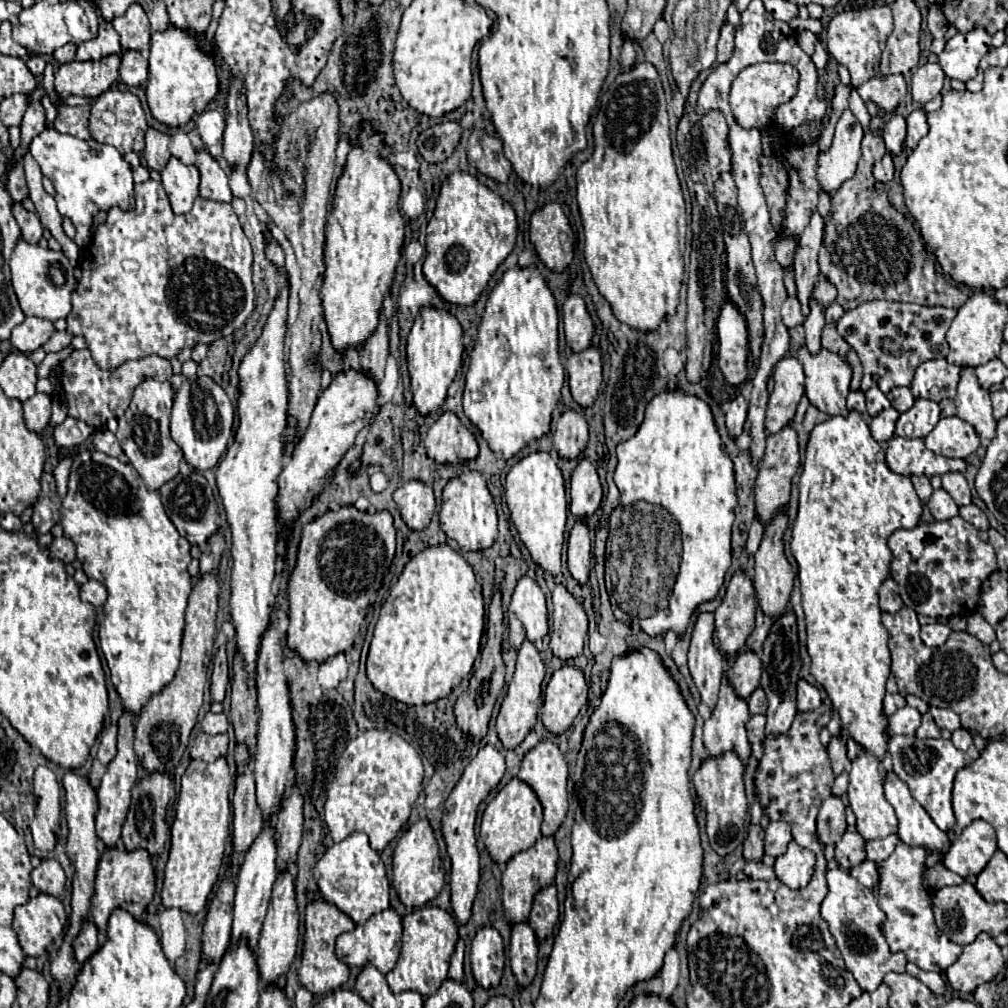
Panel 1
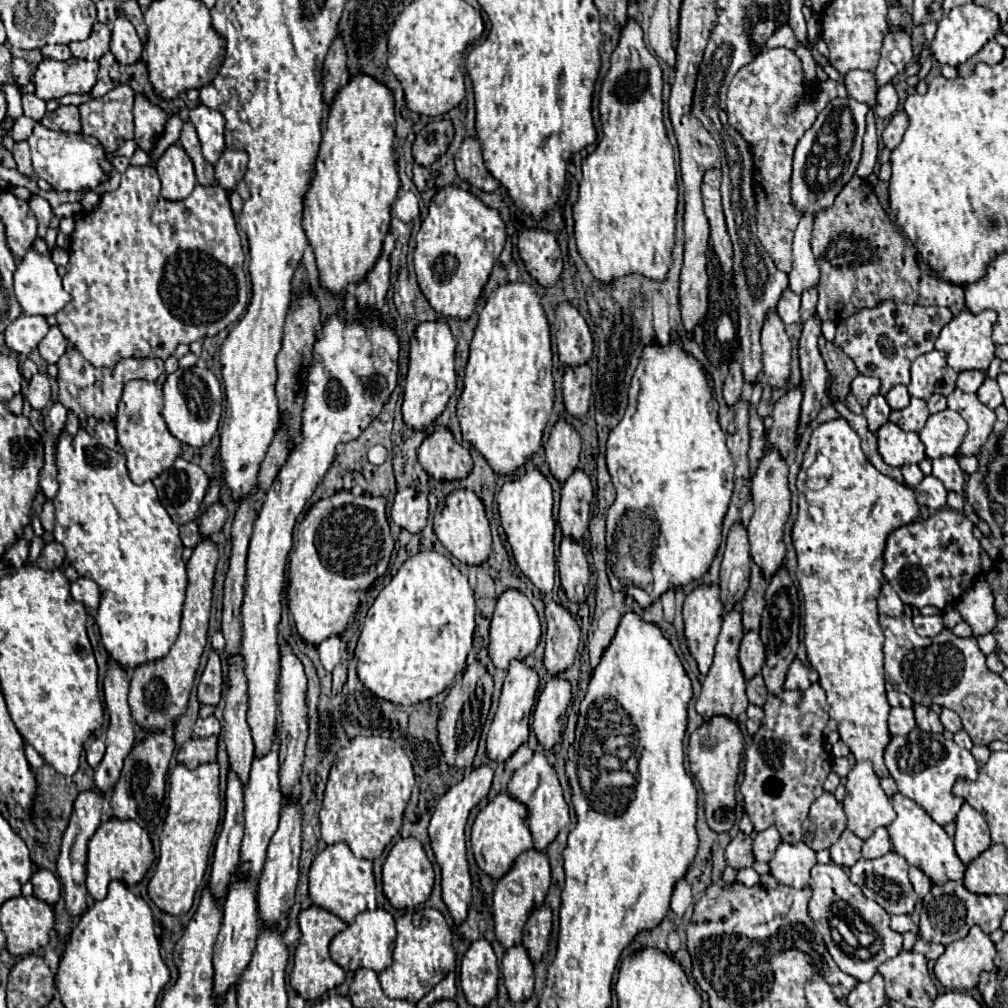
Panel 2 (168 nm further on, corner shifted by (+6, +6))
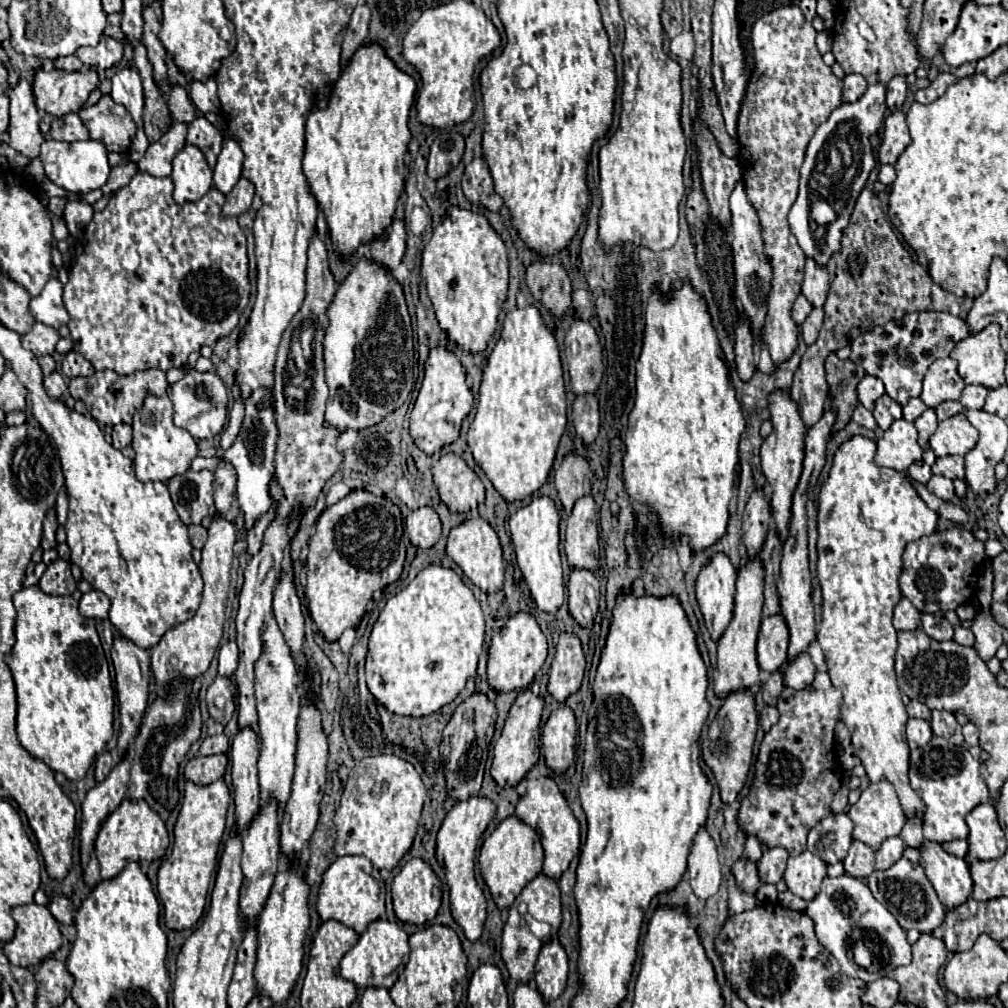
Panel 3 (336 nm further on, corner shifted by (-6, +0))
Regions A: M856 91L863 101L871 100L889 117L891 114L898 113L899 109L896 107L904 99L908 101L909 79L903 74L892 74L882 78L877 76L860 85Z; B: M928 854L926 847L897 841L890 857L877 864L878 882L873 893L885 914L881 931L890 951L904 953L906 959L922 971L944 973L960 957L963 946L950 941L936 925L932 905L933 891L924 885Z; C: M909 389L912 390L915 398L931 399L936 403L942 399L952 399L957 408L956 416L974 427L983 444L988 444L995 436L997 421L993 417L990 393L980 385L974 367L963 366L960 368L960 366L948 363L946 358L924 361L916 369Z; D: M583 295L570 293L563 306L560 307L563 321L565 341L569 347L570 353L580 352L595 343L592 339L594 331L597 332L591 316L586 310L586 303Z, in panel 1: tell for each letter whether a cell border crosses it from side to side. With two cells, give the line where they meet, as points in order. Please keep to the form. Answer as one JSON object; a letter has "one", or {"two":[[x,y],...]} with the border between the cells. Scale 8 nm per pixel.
{"A":"one","B":"one","C":{"two":[[961,368],[956,385],[956,394],[953,399]]},"D":"one"}

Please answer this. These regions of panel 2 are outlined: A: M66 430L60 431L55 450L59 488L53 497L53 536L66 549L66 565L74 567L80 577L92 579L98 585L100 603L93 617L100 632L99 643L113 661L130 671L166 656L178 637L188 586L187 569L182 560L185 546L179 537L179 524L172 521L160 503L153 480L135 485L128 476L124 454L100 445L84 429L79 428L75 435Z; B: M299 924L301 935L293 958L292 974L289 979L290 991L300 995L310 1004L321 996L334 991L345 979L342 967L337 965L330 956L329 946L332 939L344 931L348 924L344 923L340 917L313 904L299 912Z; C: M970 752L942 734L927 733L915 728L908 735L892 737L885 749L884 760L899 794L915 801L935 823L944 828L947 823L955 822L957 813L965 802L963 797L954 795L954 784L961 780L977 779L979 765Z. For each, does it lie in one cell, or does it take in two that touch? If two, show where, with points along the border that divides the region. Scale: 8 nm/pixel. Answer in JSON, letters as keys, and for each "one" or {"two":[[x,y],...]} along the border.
{"A":"one","B":"one","C":"one"}

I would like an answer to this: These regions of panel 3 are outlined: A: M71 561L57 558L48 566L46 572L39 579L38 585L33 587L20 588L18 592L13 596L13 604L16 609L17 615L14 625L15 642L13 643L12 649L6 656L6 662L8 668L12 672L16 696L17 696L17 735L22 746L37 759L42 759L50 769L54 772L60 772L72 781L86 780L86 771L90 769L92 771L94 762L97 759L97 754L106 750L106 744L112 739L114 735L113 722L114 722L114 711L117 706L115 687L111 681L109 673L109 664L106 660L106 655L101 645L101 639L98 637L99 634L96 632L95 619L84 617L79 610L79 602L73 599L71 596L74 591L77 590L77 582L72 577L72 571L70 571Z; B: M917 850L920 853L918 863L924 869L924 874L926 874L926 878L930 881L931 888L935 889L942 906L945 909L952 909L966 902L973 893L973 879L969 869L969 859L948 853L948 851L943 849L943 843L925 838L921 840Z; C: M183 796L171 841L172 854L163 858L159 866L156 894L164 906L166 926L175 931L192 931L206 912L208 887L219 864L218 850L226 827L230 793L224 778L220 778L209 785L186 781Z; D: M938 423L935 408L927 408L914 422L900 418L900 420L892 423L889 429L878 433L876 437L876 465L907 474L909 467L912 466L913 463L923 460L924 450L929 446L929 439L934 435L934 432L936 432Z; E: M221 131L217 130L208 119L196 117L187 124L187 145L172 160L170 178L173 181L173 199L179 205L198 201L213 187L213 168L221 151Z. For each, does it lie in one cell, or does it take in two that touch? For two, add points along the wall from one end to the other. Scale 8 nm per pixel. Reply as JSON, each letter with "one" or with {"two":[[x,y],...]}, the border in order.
{"A":{"two":[[37,586],[50,594],[71,595]]},"B":"one","C":"one","D":{"two":[[914,422],[913,424],[917,431],[917,441],[924,448]]},"E":{"two":[[187,144],[193,144],[201,152],[207,165],[212,170]]}}

